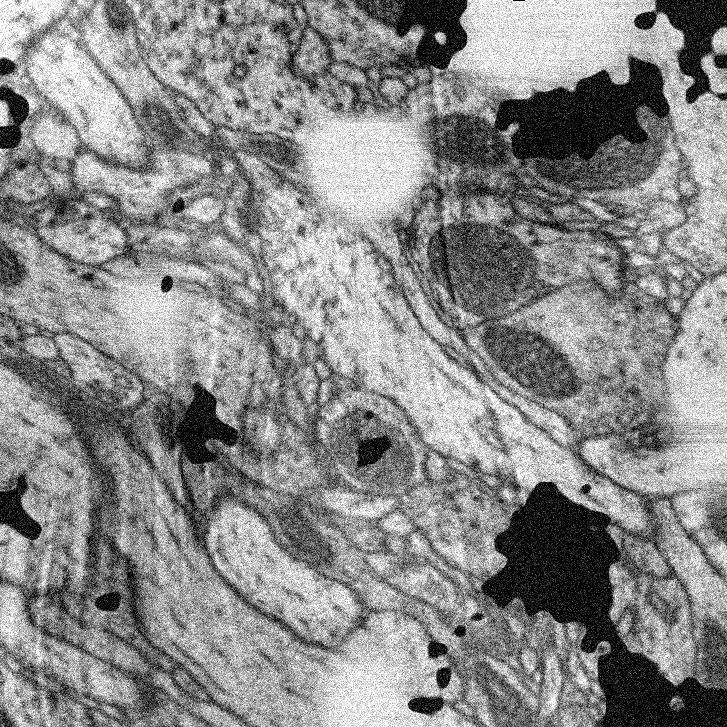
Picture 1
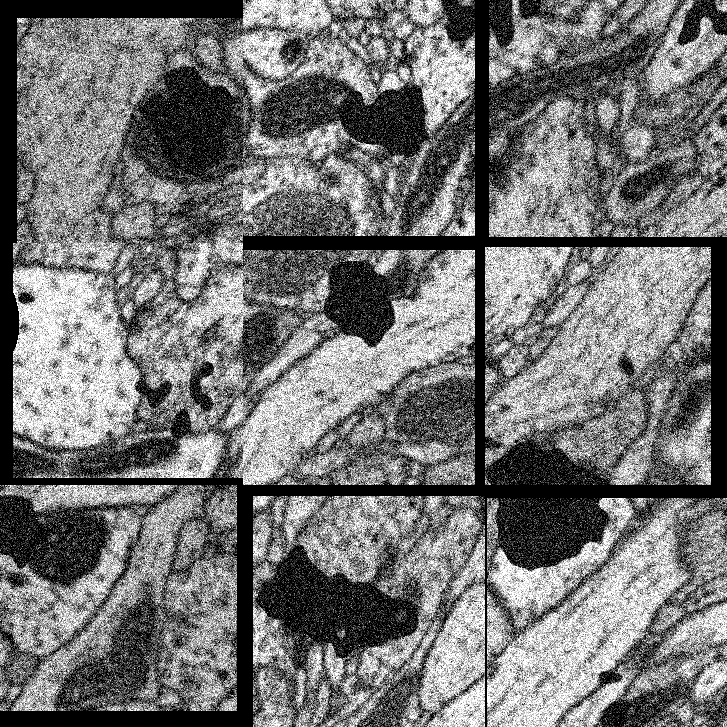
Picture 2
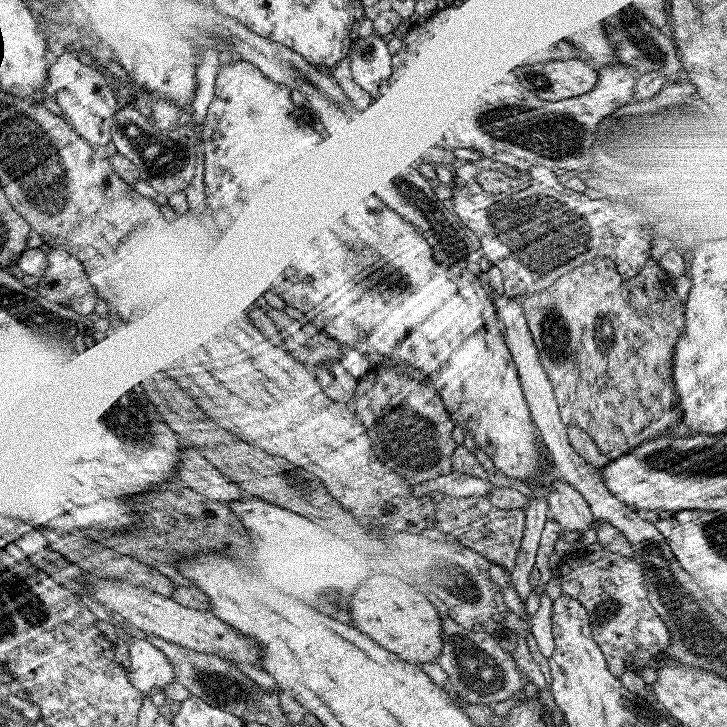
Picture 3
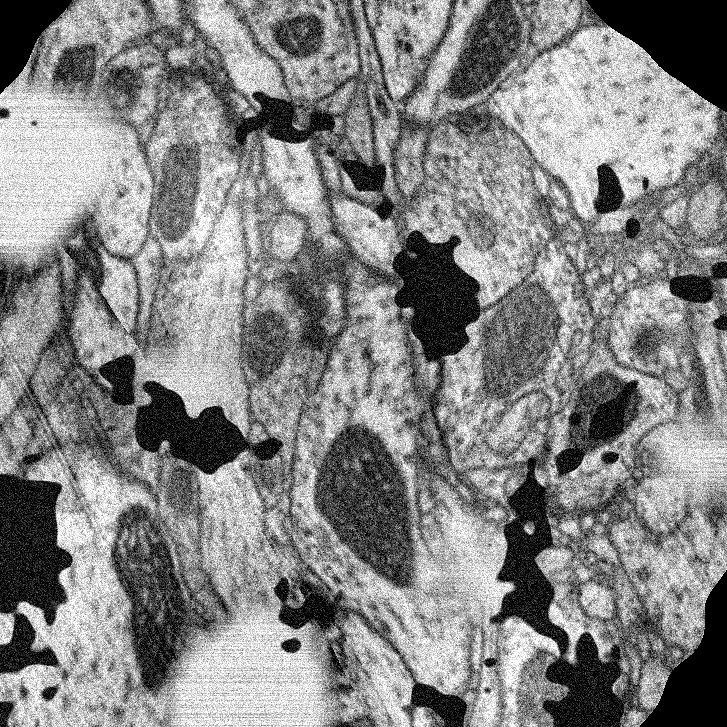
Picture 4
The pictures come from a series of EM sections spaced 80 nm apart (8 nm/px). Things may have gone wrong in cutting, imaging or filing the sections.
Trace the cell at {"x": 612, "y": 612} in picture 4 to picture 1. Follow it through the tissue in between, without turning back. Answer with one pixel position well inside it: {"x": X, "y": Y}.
{"x": 312, "y": 58}

